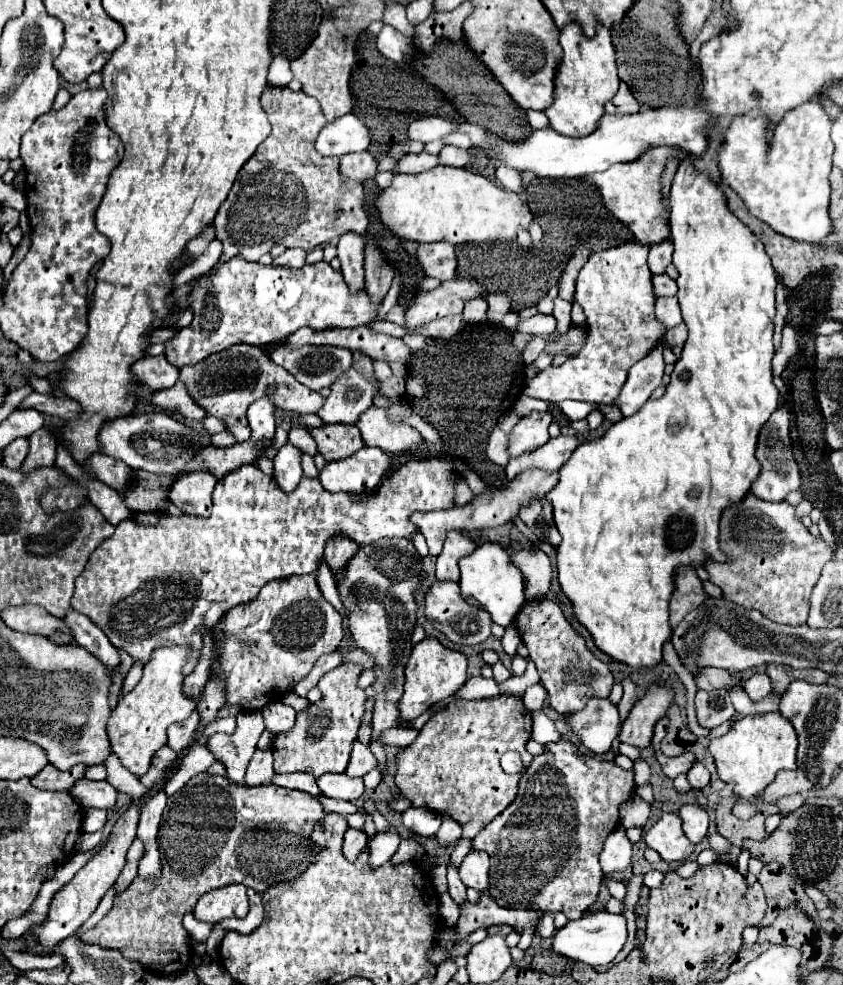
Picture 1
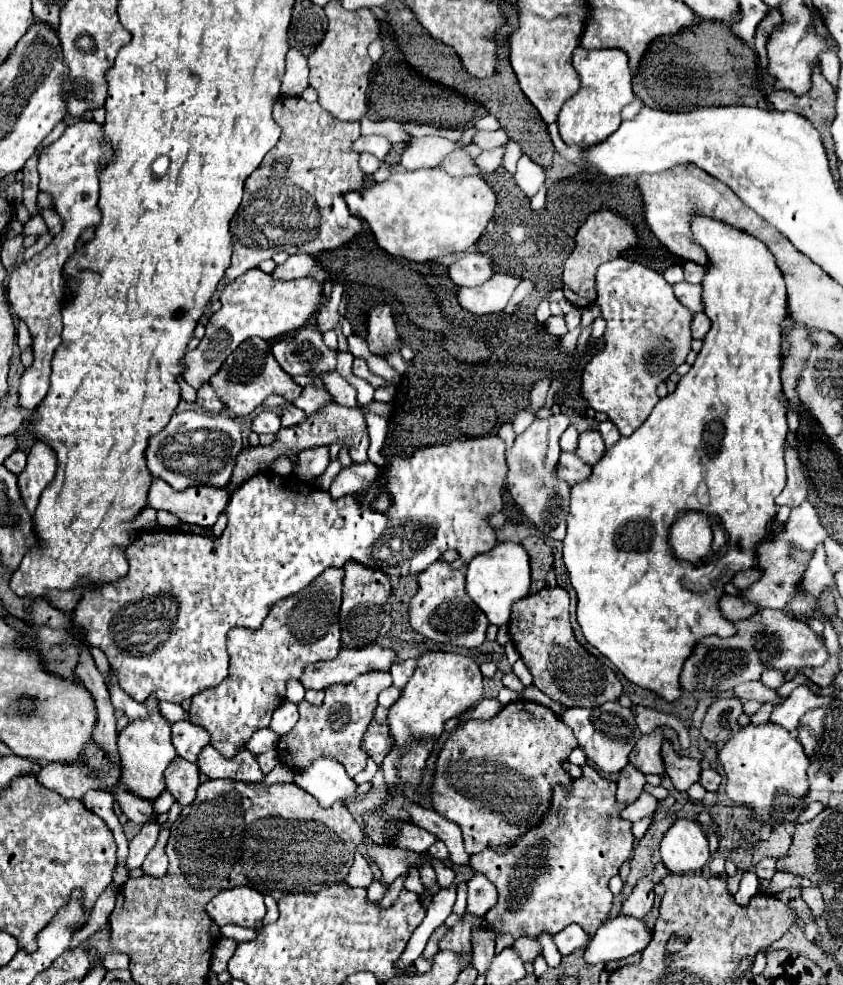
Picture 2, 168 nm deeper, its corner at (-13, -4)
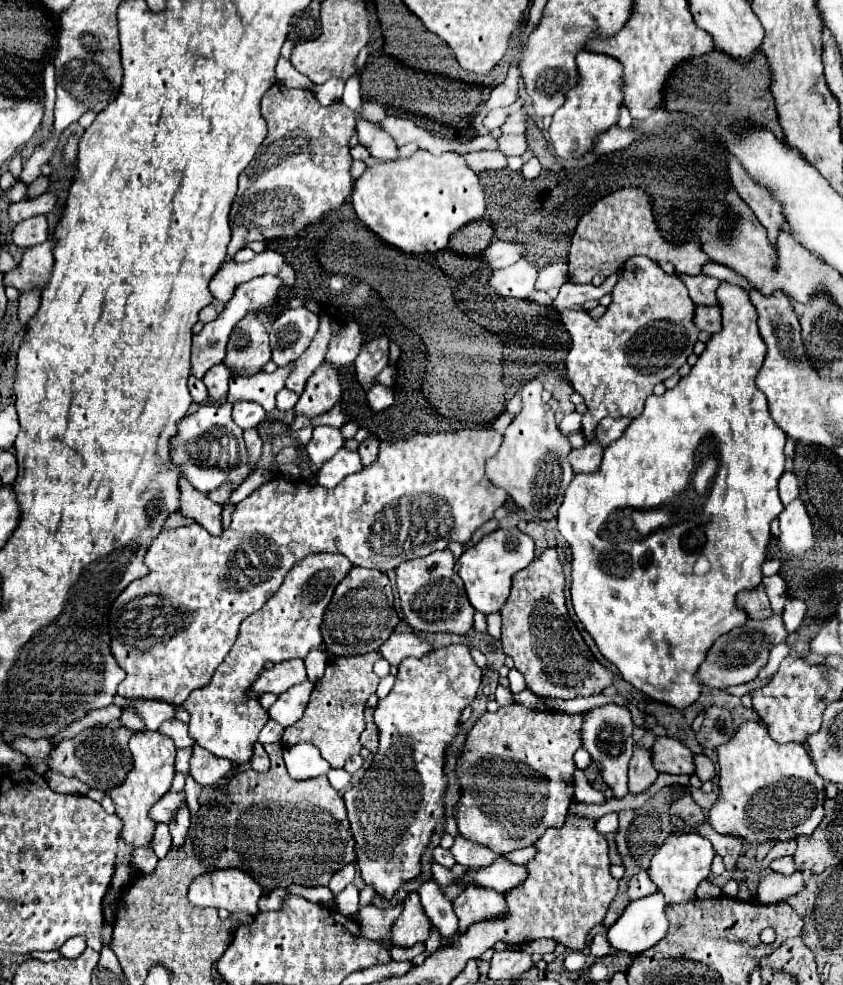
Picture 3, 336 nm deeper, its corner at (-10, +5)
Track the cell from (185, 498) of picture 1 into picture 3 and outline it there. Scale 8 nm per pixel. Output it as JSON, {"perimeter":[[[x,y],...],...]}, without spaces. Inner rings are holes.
{"perimeter":[[[181,478],[179,482],[179,490],[181,490],[181,514],[187,518],[193,518],[213,536],[219,536],[223,532],[223,526],[221,526],[223,506],[211,502],[207,494],[195,490],[185,478]]]}

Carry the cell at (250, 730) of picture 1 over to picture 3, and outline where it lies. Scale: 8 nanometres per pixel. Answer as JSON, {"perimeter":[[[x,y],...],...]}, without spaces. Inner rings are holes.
{"perimeter":[[[193,746],[193,756],[189,762],[189,774],[193,780],[201,786],[213,786],[217,784],[229,770],[233,770],[233,764],[225,758],[217,758],[205,748]]]}

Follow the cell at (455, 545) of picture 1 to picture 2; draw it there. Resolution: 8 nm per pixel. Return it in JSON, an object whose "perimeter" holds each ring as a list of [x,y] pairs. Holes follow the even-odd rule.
{"perimeter":[[[486,435],[486,437],[468,439],[468,441],[454,441],[454,443],[424,447],[424,449],[416,451],[408,459],[402,459],[402,457],[384,459],[384,457],[380,457],[380,439],[374,437],[370,441],[372,441],[370,443],[370,461],[386,465],[386,491],[392,497],[392,507],[386,513],[362,509],[358,499],[352,497],[352,495],[344,495],[340,499],[332,499],[328,491],[316,489],[310,483],[304,483],[304,481],[296,479],[294,475],[290,475],[290,479],[282,479],[282,477],[272,475],[272,473],[260,473],[260,475],[254,475],[252,479],[244,481],[236,491],[232,491],[228,507],[226,507],[226,511],[232,511],[232,517],[228,519],[228,525],[226,525],[226,529],[224,529],[224,533],[220,537],[204,537],[204,535],[194,535],[194,533],[182,533],[182,531],[176,531],[176,529],[142,531],[142,533],[136,535],[136,539],[124,549],[126,561],[130,565],[128,573],[122,579],[114,581],[114,583],[104,583],[104,585],[92,587],[90,591],[84,593],[82,601],[74,609],[74,623],[80,623],[80,627],[82,627],[82,631],[84,631],[84,635],[86,635],[90,645],[96,645],[96,647],[100,647],[106,653],[106,657],[110,661],[110,667],[116,667],[116,671],[120,675],[120,687],[132,699],[142,703],[150,693],[156,693],[158,699],[182,703],[184,699],[194,697],[196,693],[204,691],[206,687],[218,685],[226,677],[226,673],[228,673],[228,653],[226,653],[226,635],[228,635],[228,631],[232,627],[250,627],[250,629],[260,627],[262,621],[266,619],[268,611],[272,609],[272,605],[276,601],[306,589],[326,569],[332,569],[332,567],[338,569],[346,561],[354,559],[354,561],[364,563],[368,567],[380,569],[380,571],[384,571],[390,577],[404,577],[404,575],[410,575],[410,573],[418,573],[420,571],[420,545],[418,545],[418,537],[420,535],[432,535],[434,549],[438,549],[438,551],[440,551],[440,547],[442,547],[442,551],[456,549],[458,555],[460,555],[460,561],[464,565],[468,565],[470,559],[476,557],[478,553],[490,551],[496,545],[496,533],[486,523],[486,517],[490,513],[498,513],[502,509],[502,493],[500,491],[502,491],[502,485],[504,485],[504,479],[506,479],[506,471],[508,471],[506,455],[504,455],[504,441],[498,435]]]}

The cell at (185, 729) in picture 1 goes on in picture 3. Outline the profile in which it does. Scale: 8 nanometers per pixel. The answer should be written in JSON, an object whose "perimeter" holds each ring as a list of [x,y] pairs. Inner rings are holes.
{"perimeter":[[[165,720],[161,726],[159,726],[159,732],[167,738],[171,738],[175,742],[177,748],[187,748],[187,746],[193,746],[193,738],[189,738],[189,732],[187,732],[187,724],[179,722],[179,720]]]}

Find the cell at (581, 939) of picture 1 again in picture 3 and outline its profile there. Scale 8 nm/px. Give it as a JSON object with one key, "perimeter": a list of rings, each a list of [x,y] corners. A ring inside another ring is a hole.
{"perimeter":[[[661,892],[631,902],[623,916],[607,930],[611,946],[637,956],[661,942],[669,928],[665,908],[667,902]]]}

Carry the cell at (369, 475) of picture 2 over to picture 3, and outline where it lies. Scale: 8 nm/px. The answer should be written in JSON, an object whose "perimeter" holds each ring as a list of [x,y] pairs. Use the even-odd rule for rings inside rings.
{"perimeter":[[[341,448],[333,458],[329,458],[317,472],[317,482],[325,488],[335,488],[345,476],[355,474],[363,468],[359,452]]]}

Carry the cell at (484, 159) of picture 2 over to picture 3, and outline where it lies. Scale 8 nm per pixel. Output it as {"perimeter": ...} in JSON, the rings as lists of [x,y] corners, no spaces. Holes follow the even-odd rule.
{"perimeter":[[[526,134],[502,135],[499,138],[499,150],[503,150],[507,156],[521,156],[527,150]]]}

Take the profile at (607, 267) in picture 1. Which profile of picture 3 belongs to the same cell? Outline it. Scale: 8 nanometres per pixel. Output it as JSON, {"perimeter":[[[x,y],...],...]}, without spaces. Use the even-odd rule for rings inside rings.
{"perimeter":[[[635,256],[623,266],[623,276],[615,284],[613,302],[605,316],[591,326],[577,328],[585,340],[571,340],[567,354],[567,374],[571,388],[583,396],[587,412],[581,426],[587,442],[593,442],[595,428],[605,416],[637,418],[653,386],[677,374],[693,354],[699,328],[693,324],[695,304],[677,274],[663,272],[651,258]]]}

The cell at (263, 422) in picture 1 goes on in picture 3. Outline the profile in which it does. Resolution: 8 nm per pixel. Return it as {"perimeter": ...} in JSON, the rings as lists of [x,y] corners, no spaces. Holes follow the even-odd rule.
{"perimeter":[[[249,400],[233,402],[231,416],[233,416],[233,422],[241,428],[255,428],[259,422],[267,418],[263,406],[257,402],[249,402]]]}

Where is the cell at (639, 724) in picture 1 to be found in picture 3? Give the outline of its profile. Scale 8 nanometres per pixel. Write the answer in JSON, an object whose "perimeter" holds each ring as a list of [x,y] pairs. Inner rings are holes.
{"perimeter":[[[637,746],[629,762],[629,792],[645,792],[657,780],[657,776],[657,770],[653,770],[653,764],[649,762],[649,750]]]}

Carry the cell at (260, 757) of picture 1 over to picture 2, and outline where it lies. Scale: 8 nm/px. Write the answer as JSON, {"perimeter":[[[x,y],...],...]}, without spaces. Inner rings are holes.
{"perimeter":[[[268,751],[268,753],[262,753],[262,755],[258,755],[256,759],[258,759],[258,763],[260,763],[260,769],[262,769],[264,773],[272,771],[272,769],[278,765],[278,761],[280,761],[276,751]]]}

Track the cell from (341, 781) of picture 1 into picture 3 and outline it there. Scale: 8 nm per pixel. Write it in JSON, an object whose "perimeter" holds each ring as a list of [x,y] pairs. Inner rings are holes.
{"perimeter":[[[309,742],[285,746],[283,748],[283,760],[285,760],[289,776],[293,780],[315,778],[319,774],[327,774],[331,768],[329,762],[321,756],[321,752]]]}

